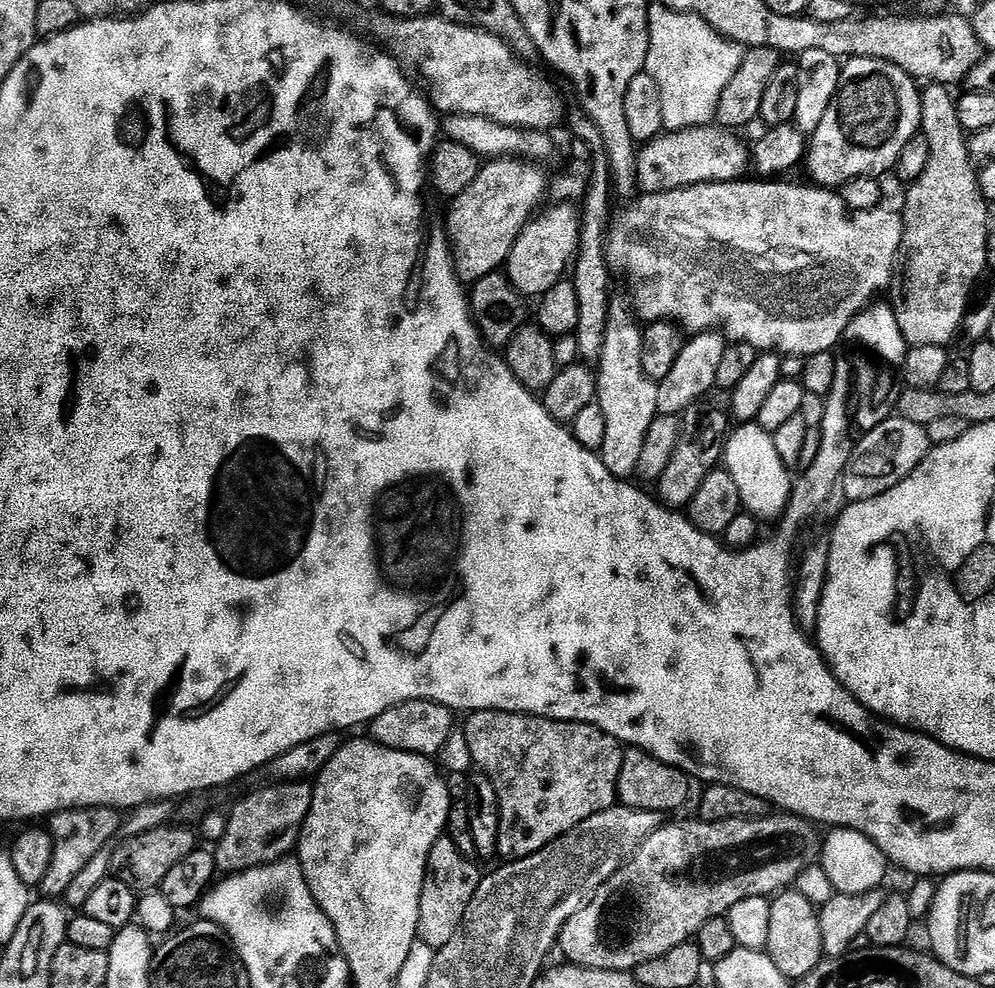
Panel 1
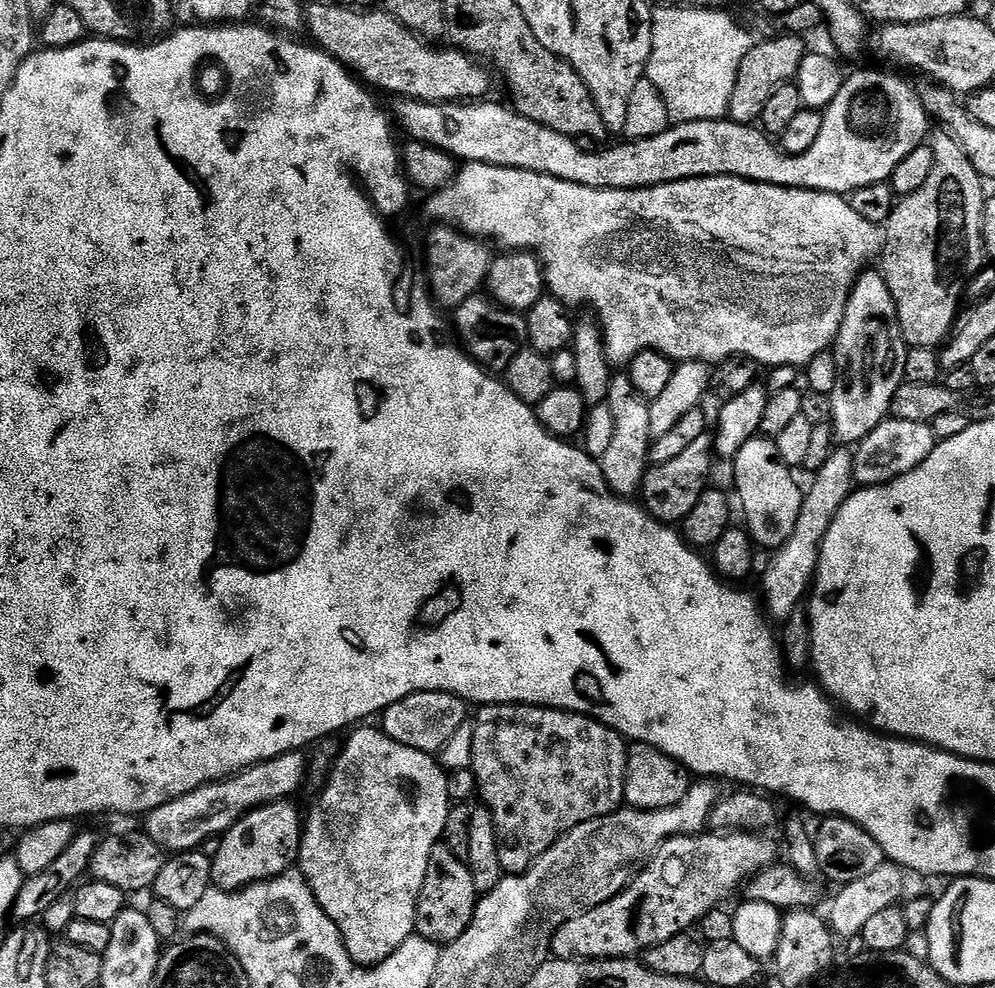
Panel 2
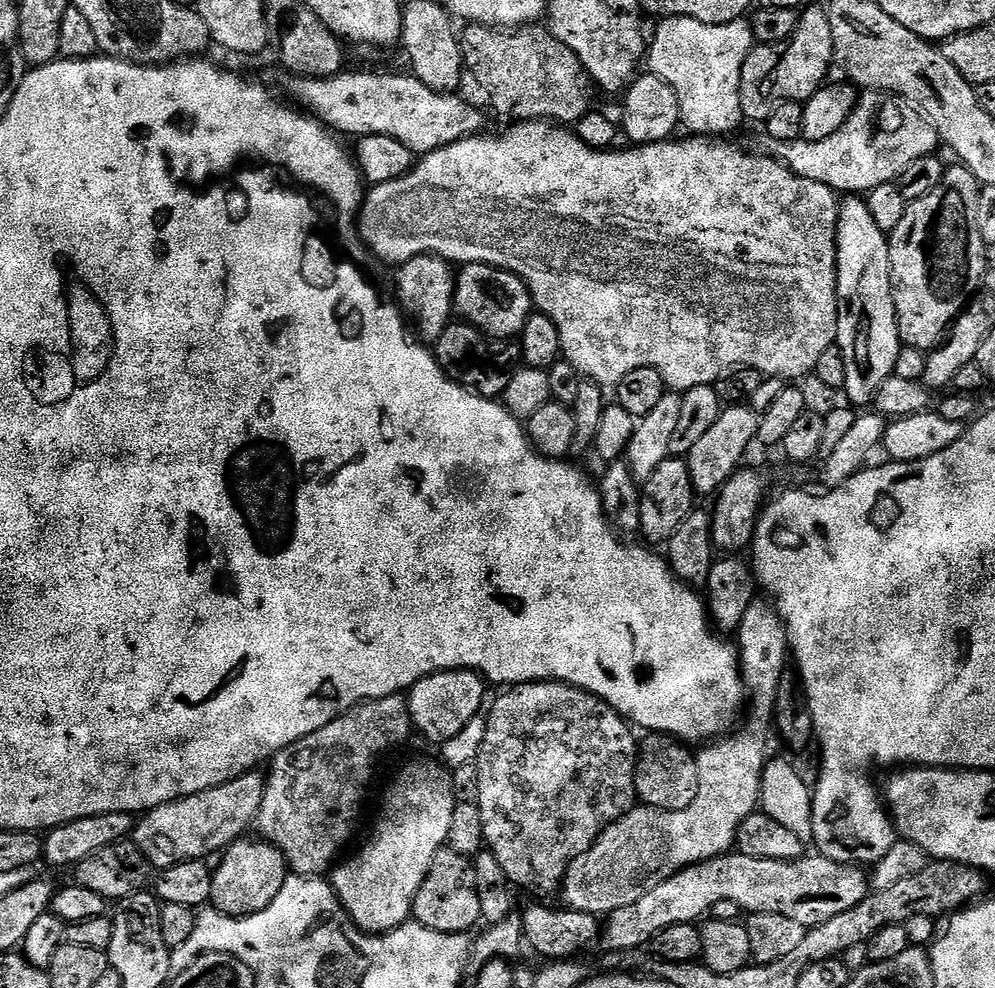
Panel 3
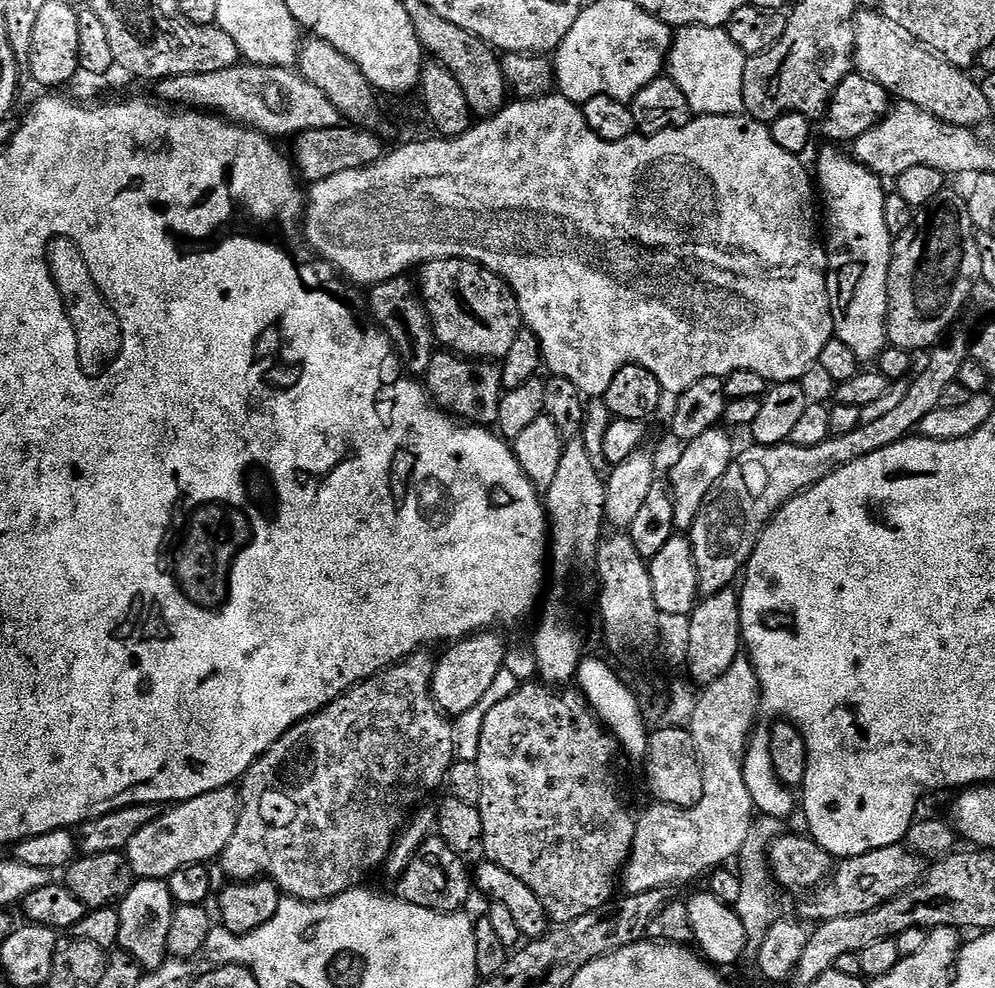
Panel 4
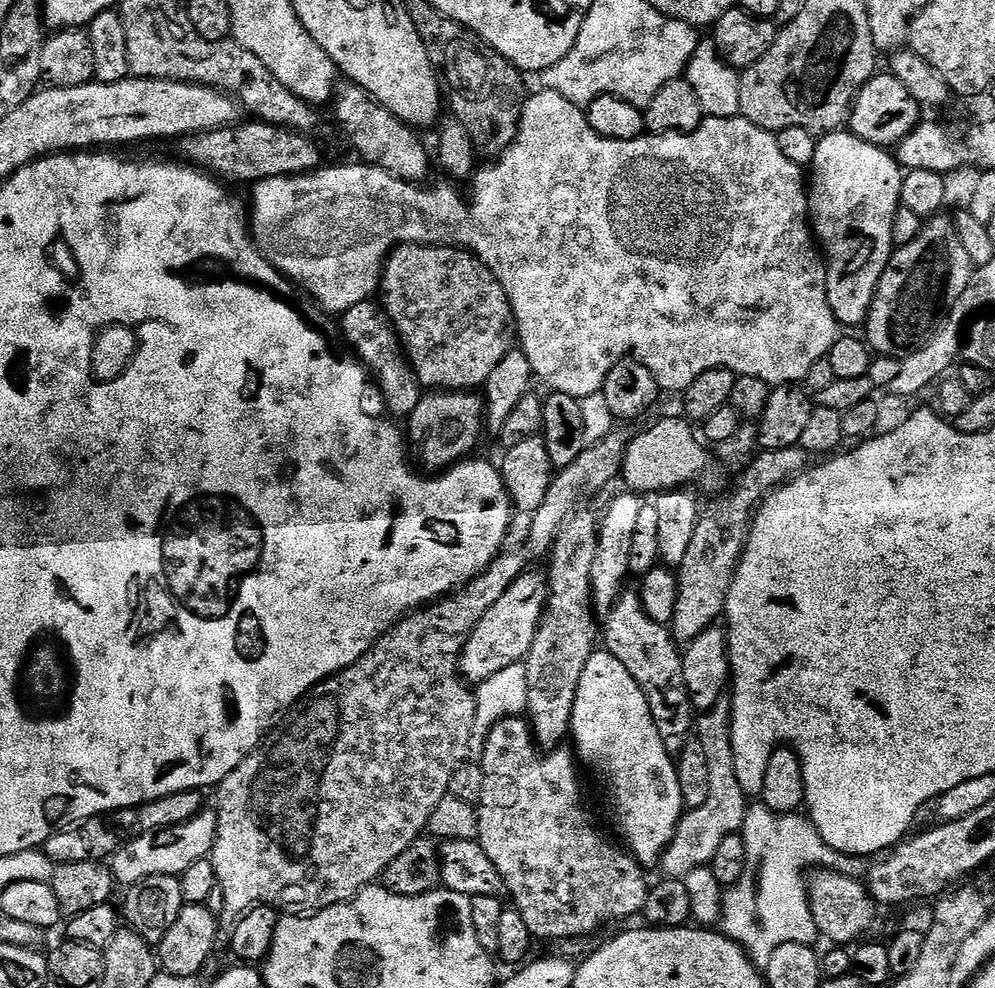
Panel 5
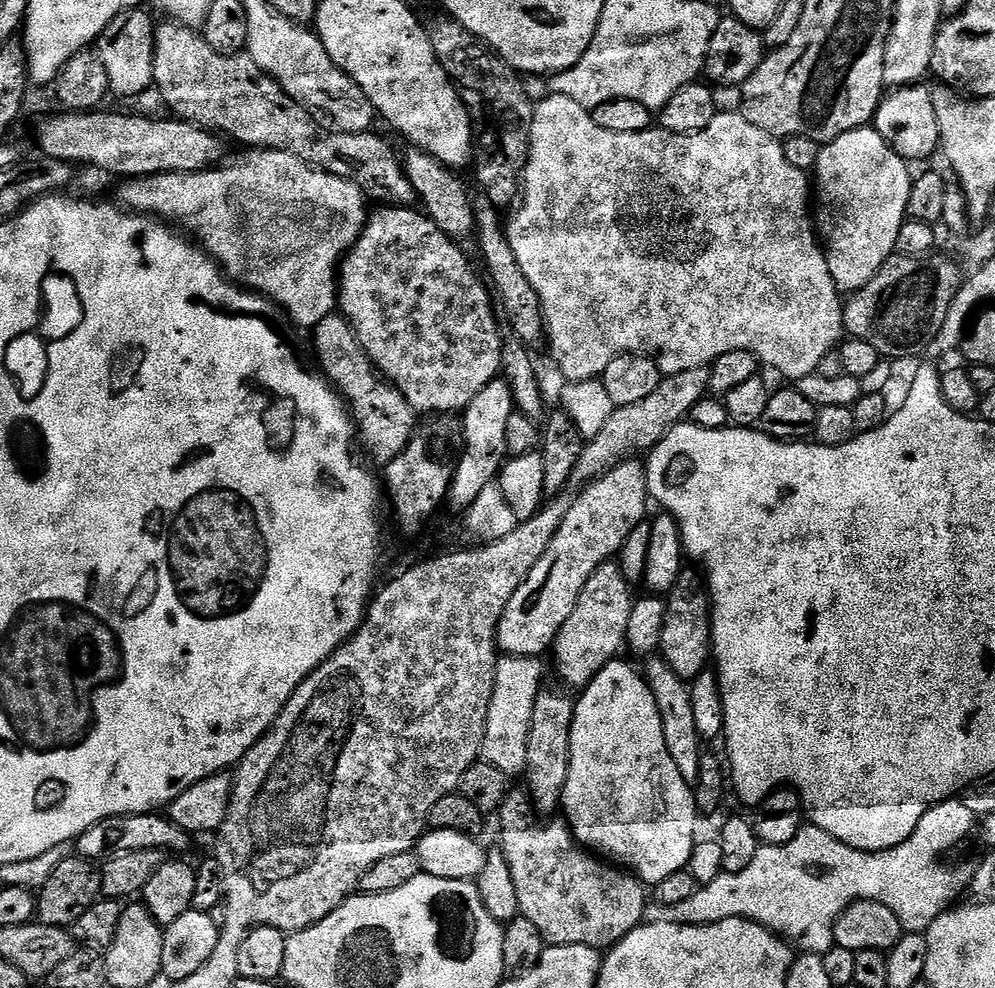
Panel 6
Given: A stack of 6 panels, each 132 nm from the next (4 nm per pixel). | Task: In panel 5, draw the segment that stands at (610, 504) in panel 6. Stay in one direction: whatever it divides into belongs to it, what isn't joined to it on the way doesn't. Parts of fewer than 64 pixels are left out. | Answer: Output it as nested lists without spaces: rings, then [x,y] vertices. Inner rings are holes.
[[[535,570],[524,573],[482,614],[482,622],[474,626],[470,638],[460,656],[460,675],[469,685],[481,684],[486,678],[497,676],[498,670],[514,666],[528,659],[530,646],[534,646],[534,634],[538,634],[544,607],[548,605],[548,582]]]

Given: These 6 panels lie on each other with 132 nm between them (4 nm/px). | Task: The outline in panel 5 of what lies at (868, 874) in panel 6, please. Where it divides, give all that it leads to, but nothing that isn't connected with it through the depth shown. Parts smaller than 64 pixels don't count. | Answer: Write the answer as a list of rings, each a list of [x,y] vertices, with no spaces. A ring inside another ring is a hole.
[[[759,802],[753,803],[744,815],[742,835],[746,842],[746,874],[723,893],[718,924],[725,936],[747,952],[757,969],[764,970],[770,962],[770,954],[774,954],[778,946],[786,946],[786,942],[817,943],[806,873],[809,870],[835,870],[844,876],[856,876],[858,860],[829,846],[807,815],[783,816]]]

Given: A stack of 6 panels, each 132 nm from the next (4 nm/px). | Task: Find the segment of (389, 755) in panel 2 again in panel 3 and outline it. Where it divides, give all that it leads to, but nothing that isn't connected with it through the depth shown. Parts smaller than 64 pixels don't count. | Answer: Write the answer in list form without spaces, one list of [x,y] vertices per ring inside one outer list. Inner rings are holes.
[[[416,760],[413,764],[408,764],[396,777],[392,780],[392,785],[388,788],[388,793],[384,796],[384,809],[380,812],[380,821],[376,824],[376,829],[372,832],[372,837],[364,844],[364,849],[361,850],[357,856],[349,858],[345,864],[337,863],[334,871],[330,876],[330,883],[332,889],[336,891],[336,897],[340,899],[340,904],[347,910],[351,923],[355,924],[362,932],[370,932],[379,934],[381,932],[392,932],[399,924],[409,923],[412,916],[412,902],[432,863],[434,858],[440,853],[441,848],[448,844],[448,835],[450,834],[450,826],[454,822],[454,810],[456,809],[458,801],[456,799],[456,792],[452,789],[452,777],[449,769],[443,763],[431,764],[428,760]]]

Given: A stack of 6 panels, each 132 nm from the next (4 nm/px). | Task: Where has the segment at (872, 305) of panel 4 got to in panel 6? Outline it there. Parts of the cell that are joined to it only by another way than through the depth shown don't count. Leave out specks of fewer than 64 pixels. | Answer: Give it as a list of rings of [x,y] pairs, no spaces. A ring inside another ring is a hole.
[[[872,126],[850,130],[821,147],[814,169],[814,227],[824,255],[828,257],[830,278],[834,278],[841,294],[851,294],[866,286],[897,251],[898,230],[902,230],[908,216],[914,179],[908,168],[909,161],[903,160]]]

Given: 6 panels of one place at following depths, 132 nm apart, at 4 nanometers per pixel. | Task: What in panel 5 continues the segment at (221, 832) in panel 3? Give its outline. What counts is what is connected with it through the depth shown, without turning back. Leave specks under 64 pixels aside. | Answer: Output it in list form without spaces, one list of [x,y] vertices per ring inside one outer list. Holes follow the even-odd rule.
[[[201,810],[197,816],[182,822],[178,826],[133,835],[129,839],[133,839],[129,844],[128,841],[121,843],[120,847],[116,849],[116,853],[111,856],[112,877],[120,886],[131,886],[155,876],[179,878],[183,872],[190,870],[190,866],[194,866],[194,862],[211,857],[217,834],[218,818],[215,811]]]

